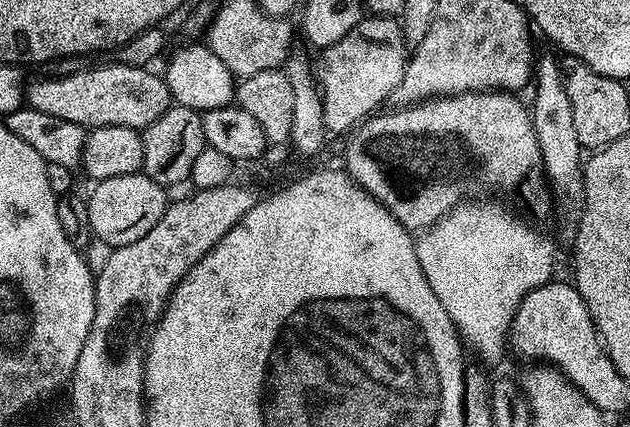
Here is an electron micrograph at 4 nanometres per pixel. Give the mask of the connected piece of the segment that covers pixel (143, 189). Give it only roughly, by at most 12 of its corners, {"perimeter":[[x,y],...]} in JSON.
{"perimeter":[[143,171],[87,193],[92,236],[130,246],[170,196]]}

